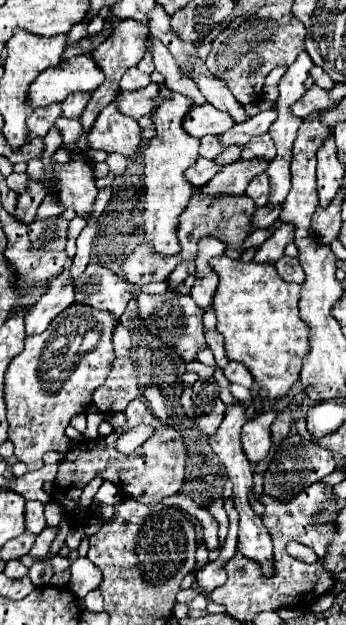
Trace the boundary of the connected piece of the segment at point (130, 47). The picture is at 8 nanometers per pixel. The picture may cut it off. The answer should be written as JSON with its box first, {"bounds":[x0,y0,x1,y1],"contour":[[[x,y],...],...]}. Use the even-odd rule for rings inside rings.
{"bounds":[63,20,147,154],"contour":[[[121,20],[117,24],[117,28],[113,30],[113,34],[103,42],[99,44],[99,48],[93,52],[93,58],[95,58],[95,64],[103,70],[105,74],[105,80],[99,84],[99,88],[93,92],[87,108],[83,110],[79,122],[83,126],[83,136],[75,142],[75,144],[63,144],[63,148],[69,152],[69,154],[75,154],[75,150],[79,150],[79,154],[87,152],[89,146],[87,146],[87,130],[91,130],[91,122],[95,122],[95,118],[99,116],[99,110],[103,110],[103,106],[109,106],[113,100],[115,100],[115,94],[119,92],[119,80],[121,76],[131,68],[131,66],[137,66],[139,60],[143,58],[145,54],[145,40],[147,40],[147,26],[143,22],[137,22],[137,20]]]}

